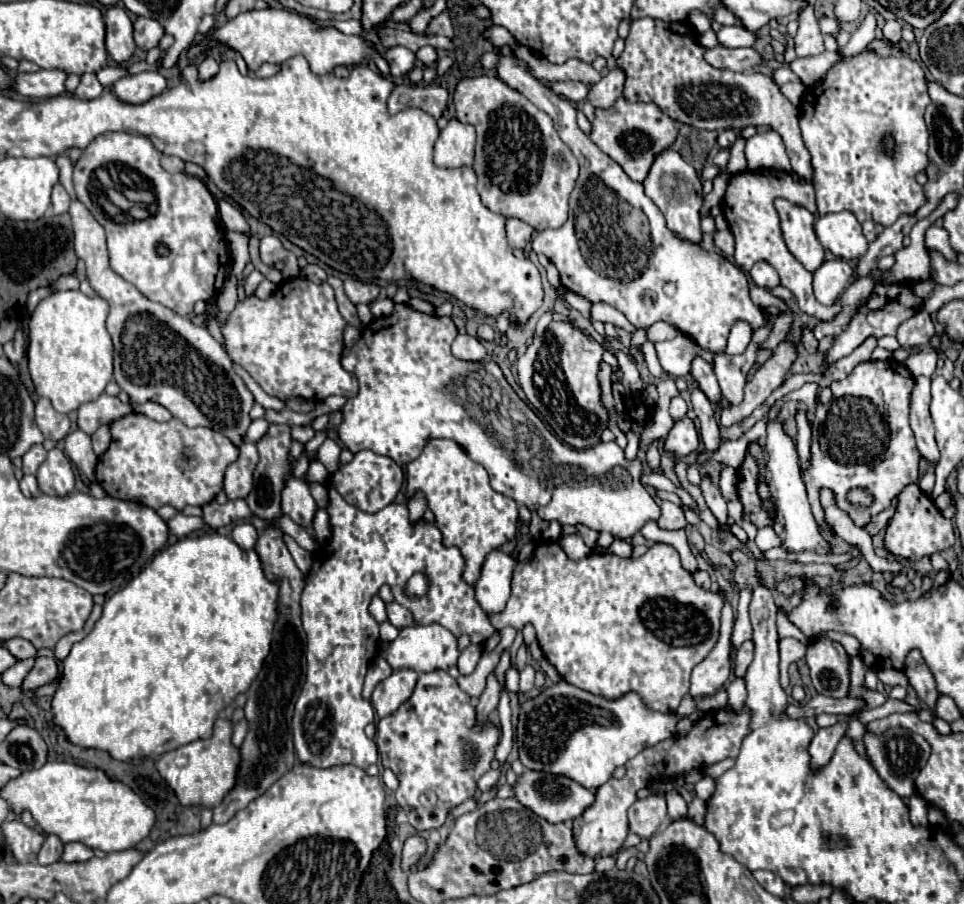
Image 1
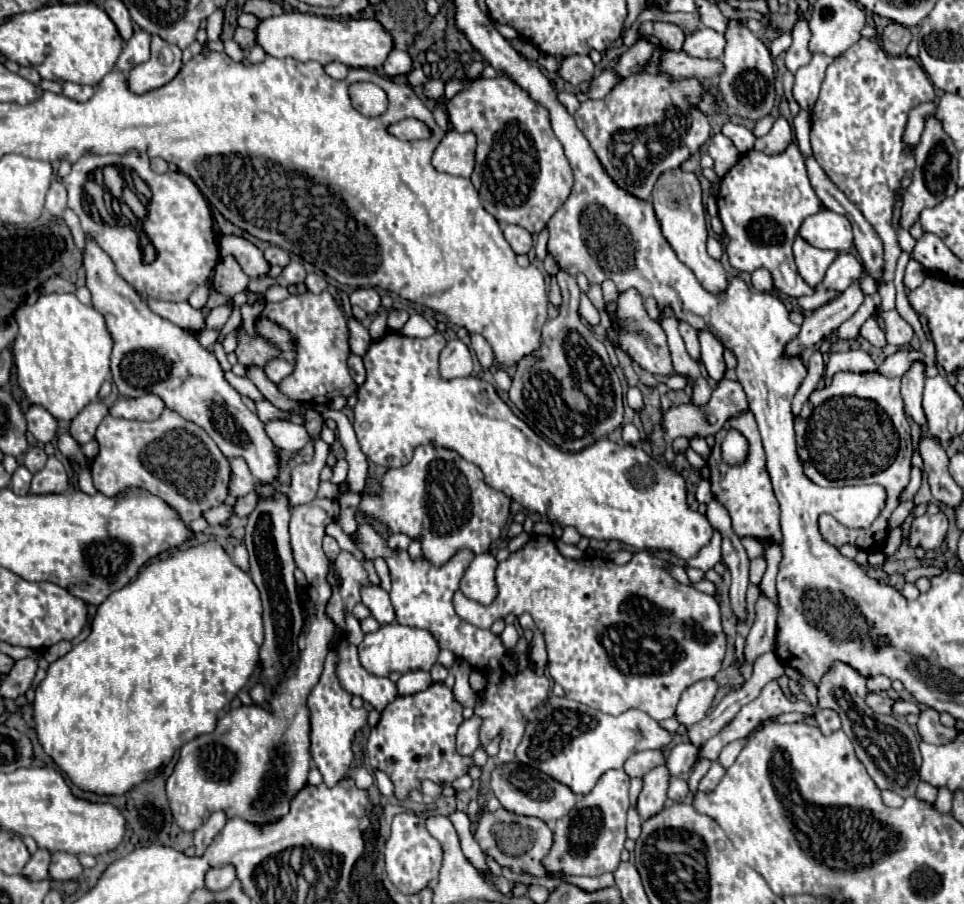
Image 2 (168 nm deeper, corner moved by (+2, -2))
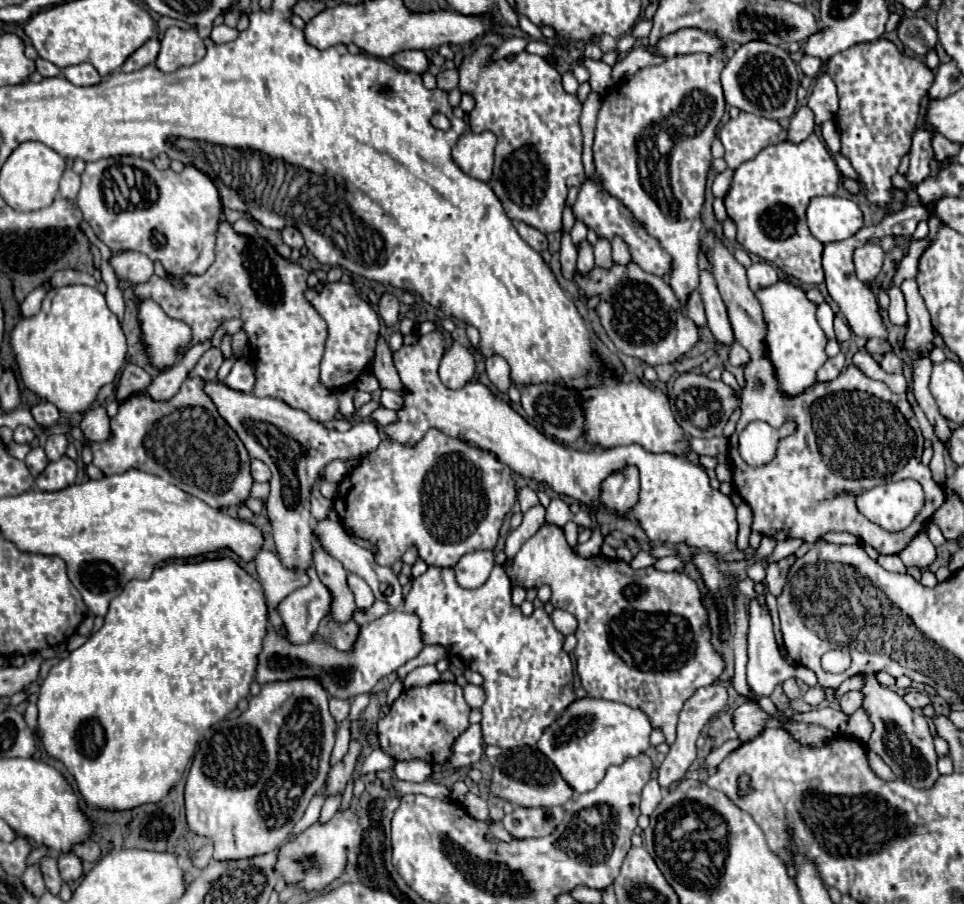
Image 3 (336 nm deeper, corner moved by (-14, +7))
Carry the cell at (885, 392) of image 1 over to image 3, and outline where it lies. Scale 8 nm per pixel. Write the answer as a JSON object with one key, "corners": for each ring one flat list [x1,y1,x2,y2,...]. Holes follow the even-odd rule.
{"corners":[[706,233,702,235,700,245,708,251,708,259,712,263,712,273,716,277,718,283,718,291,726,303,728,309,728,319,734,331,734,339,750,353,750,361,744,367,744,379,746,385,742,387,742,415,740,421,736,425,736,433,730,437,728,441,728,449,730,449,730,467,732,467,732,475,734,475,734,489,738,489,740,497,752,507,754,513,754,523,752,529,774,537,778,541,782,539,790,539,790,537,800,537,808,543,814,543,816,539,820,539,824,533,828,531,836,531,836,533,852,533,856,535,862,543,872,545,880,555,898,555,932,519,934,511,946,501,946,493,944,487,940,483,936,483,932,479,932,473,926,465,922,465,920,461,920,451,924,447,924,437,922,431,918,427,918,421,910,409,910,403,906,399,906,395,896,395,888,389,888,385,884,381,874,381,868,379,858,367,850,365,846,371,842,371,834,381,830,383,814,383,810,389,802,391,796,397,786,397,780,391,780,385,776,381,774,375,774,367,768,359,768,347,766,347,766,321,762,317,762,307,756,299,756,295,748,289,748,279,746,279,746,269,730,255,730,251,712,235],[762,379,762,387,756,389,754,381],[750,421,766,421,774,427,780,427,780,423,792,421,796,425,794,433,788,435,786,439,782,439,776,457,762,467,750,467,738,453,738,435,740,431,750,423],[902,479,916,479,924,493,926,493,926,507,920,513,920,517,916,517,916,521,904,529,904,533,884,533,884,529,880,529,878,525,874,525,872,521,868,521,856,507,856,493,872,489,876,485,884,485,884,483,892,483,892,481,902,481]]}

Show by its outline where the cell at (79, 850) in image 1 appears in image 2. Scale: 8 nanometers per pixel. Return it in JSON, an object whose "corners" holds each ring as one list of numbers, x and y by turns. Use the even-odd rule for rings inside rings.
{"corners":[[54,852,50,864,50,878,54,880,70,880,82,874,82,864,74,854,68,852]]}

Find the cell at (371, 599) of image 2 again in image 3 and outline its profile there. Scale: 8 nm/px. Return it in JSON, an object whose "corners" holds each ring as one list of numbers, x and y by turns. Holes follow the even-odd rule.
{"corners":[[322,519,322,521,318,521,318,523,314,525,312,531,314,531,318,543,322,545,322,549,324,549,330,557,334,557,336,561,340,561,346,571,360,575,360,577,370,585,370,589,374,591,374,597,376,597,376,599,382,599,382,601,390,603,394,609,402,603,402,585,398,583,398,577,392,573,392,569,378,565,378,563,374,561,374,555,372,555,368,549,356,545,356,543,348,537,348,533,344,533,344,527,340,525,340,521]]}

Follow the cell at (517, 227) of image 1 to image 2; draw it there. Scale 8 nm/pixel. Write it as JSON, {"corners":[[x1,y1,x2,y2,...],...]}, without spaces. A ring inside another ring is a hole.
{"corners":[[506,224,504,226,504,238,508,240,508,244,512,246,512,250,516,254,528,254,528,250,532,248,532,234,516,224]]}

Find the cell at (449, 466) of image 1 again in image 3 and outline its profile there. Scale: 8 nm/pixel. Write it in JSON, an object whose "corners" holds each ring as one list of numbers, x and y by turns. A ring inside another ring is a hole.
{"corners":[[428,429,414,445,402,445,394,439,384,439,380,447,360,459,360,463,338,483,334,509,344,529,376,547,376,563,392,567,402,559,406,549,416,547,418,559,428,565,454,567,456,561,478,549,494,549,504,515,512,509,516,487,510,469,470,443,448,437,438,429]]}

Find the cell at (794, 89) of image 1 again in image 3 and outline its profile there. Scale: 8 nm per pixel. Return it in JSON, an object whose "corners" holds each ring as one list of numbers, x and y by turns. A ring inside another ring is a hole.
{"corners":[[826,121,826,123,822,125,822,137,824,137,828,149,830,149,834,155,838,155,838,153,840,153,840,133,838,133,834,121]]}

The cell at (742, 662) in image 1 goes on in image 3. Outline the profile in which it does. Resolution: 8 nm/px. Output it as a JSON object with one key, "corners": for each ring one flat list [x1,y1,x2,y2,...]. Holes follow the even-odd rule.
{"corners":[[788,555,780,561,772,561,768,563,768,575,766,575,766,581,768,581,768,587,772,591,772,595,780,595,782,593,782,587,786,585,786,575,788,575,788,569,792,567,792,563,796,561,794,555]]}

